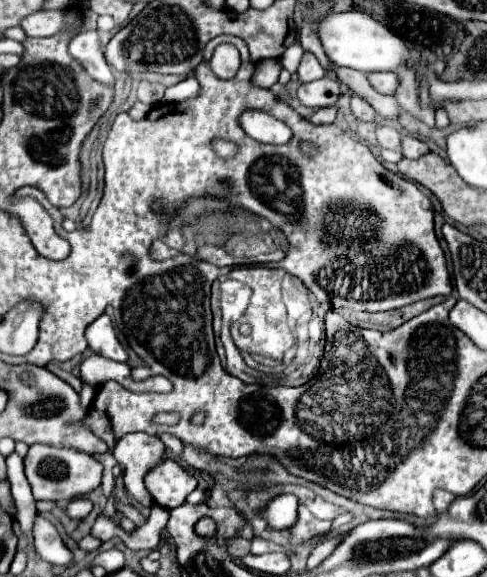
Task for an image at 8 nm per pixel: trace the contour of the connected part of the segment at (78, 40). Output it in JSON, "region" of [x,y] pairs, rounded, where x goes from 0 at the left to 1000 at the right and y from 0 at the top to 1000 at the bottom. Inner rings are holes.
{"region":[[[170,54],[154,61],[142,75],[142,88],[146,88],[146,99],[154,99],[195,140],[224,151],[234,149],[234,132],[211,102],[211,85],[203,78],[199,54]]]}

